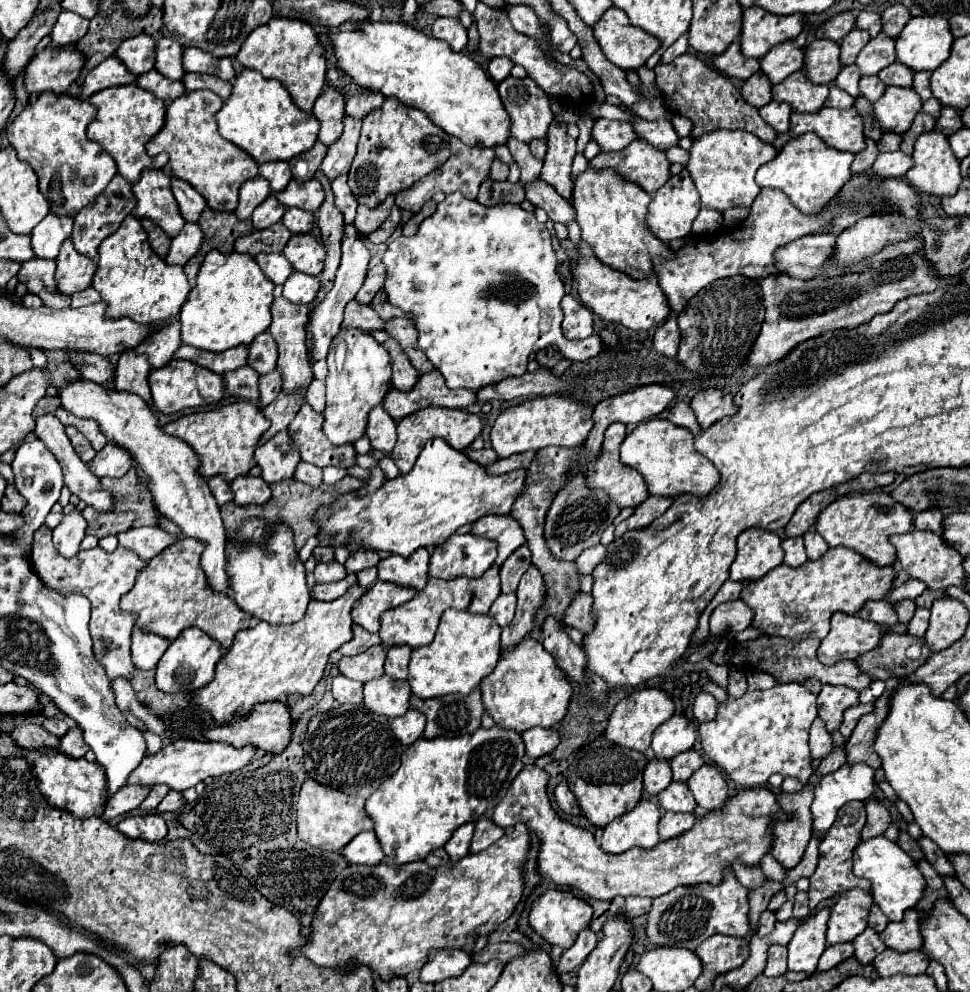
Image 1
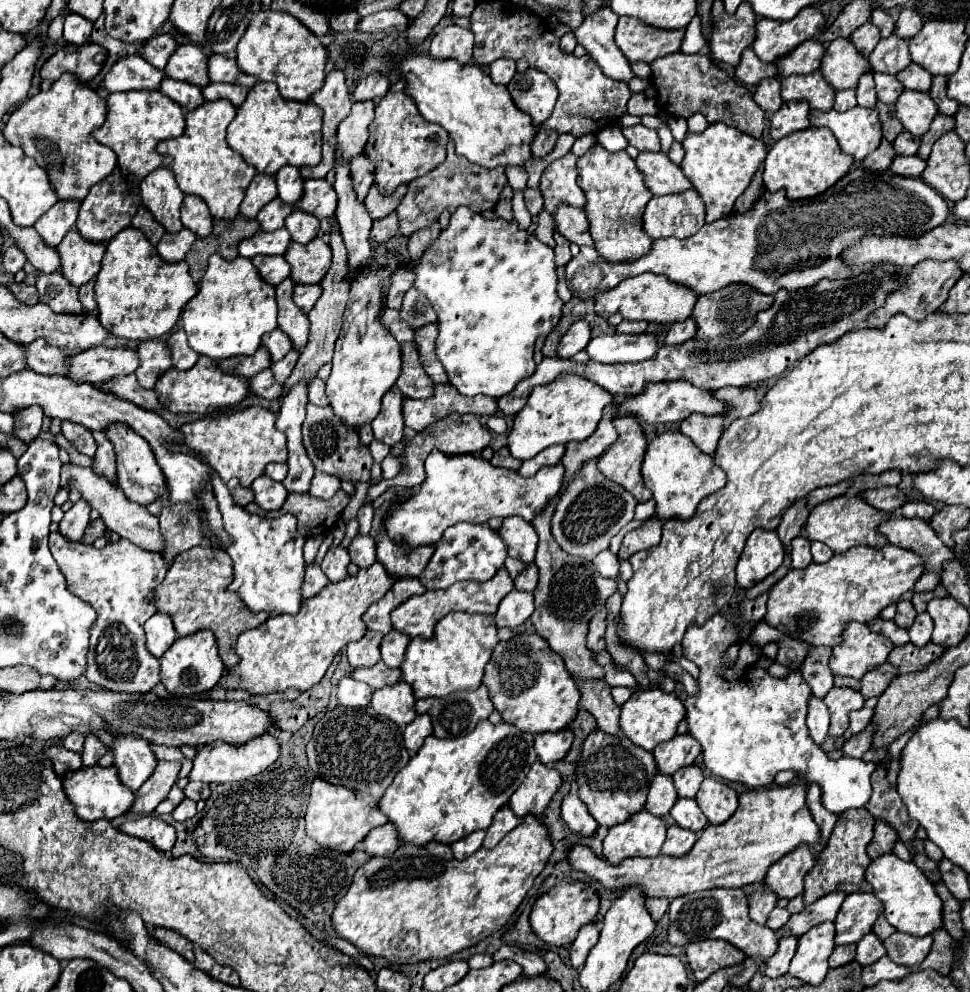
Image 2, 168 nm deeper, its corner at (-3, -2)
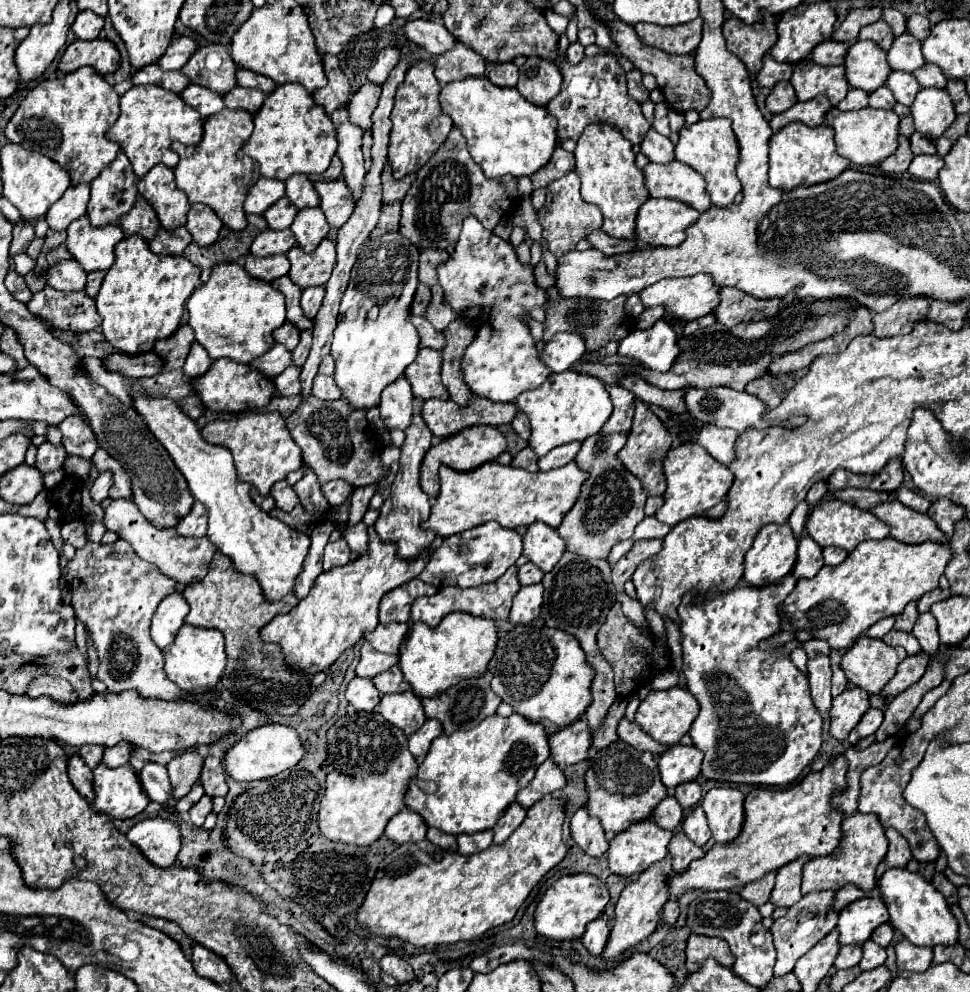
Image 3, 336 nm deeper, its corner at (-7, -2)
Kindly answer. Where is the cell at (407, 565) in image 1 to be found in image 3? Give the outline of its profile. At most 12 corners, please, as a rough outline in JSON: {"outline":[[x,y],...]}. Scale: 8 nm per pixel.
{"outline":[[420,402],[404,430],[400,470],[376,532],[400,558],[428,550],[434,532],[420,464],[432,446]]}

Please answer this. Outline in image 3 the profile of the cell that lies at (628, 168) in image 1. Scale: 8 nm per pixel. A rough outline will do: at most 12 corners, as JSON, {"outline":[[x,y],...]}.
{"outline":[[650,162],[652,198],[710,208],[706,182],[688,164]]}

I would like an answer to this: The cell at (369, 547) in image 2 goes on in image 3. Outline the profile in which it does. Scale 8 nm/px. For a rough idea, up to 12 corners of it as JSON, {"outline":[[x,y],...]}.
{"outline":[[366,524],[346,526],[344,536],[356,554],[364,554],[368,548]]}

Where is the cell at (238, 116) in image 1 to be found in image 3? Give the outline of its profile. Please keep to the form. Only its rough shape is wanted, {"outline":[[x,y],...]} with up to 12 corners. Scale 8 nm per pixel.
{"outline":[[282,84],[254,116],[244,154],[286,180],[304,210],[320,204],[304,174],[336,148],[326,110],[302,84]]}

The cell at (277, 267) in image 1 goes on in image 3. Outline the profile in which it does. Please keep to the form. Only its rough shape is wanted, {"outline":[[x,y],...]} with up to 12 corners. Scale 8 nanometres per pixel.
{"outline":[[248,254],[244,270],[258,280],[272,282],[288,274],[286,256]]}

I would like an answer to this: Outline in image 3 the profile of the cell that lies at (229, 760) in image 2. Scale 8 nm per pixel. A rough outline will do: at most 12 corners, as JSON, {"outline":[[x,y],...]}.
{"outline":[[282,724],[248,732],[226,756],[236,782],[266,780],[306,756]]}

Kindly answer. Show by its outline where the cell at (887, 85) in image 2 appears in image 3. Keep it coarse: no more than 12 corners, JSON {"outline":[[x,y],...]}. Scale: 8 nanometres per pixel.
{"outline":[[892,72],[886,86],[912,106],[922,86],[908,72]]}

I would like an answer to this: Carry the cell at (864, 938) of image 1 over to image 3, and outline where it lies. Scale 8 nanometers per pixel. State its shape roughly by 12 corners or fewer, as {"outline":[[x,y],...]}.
{"outline":[[864,942],[860,970],[874,970],[886,962],[886,950]]}

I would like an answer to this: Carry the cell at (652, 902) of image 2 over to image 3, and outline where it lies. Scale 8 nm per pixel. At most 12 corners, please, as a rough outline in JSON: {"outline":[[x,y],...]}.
{"outline":[[676,900],[664,904],[662,916],[672,924],[680,916],[680,906]]}

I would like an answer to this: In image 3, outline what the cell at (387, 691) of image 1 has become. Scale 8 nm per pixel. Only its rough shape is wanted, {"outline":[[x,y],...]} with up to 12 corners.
{"outline":[[414,692],[386,694],[380,714],[406,736],[426,720]]}

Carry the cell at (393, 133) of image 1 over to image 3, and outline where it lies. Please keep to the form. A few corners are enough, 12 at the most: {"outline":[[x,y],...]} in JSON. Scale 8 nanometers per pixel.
{"outline":[[432,62],[408,68],[392,108],[394,178],[446,142]]}

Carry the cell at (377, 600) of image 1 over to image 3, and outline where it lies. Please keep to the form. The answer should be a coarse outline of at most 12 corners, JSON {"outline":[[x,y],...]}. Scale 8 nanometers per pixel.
{"outline":[[414,578],[380,602],[380,624],[410,622],[416,598],[436,586]]}

